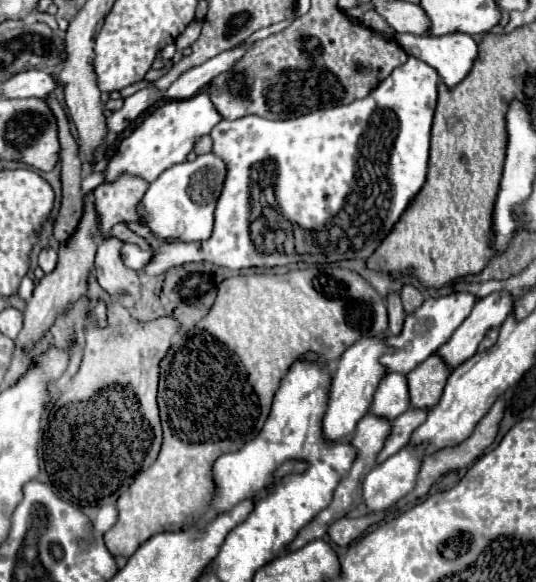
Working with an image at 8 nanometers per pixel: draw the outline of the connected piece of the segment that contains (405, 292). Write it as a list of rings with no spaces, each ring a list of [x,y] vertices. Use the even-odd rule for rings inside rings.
[[[405,284],[401,290],[401,302],[403,302],[405,314],[413,314],[425,302],[425,294],[421,290],[417,290],[415,286]]]

